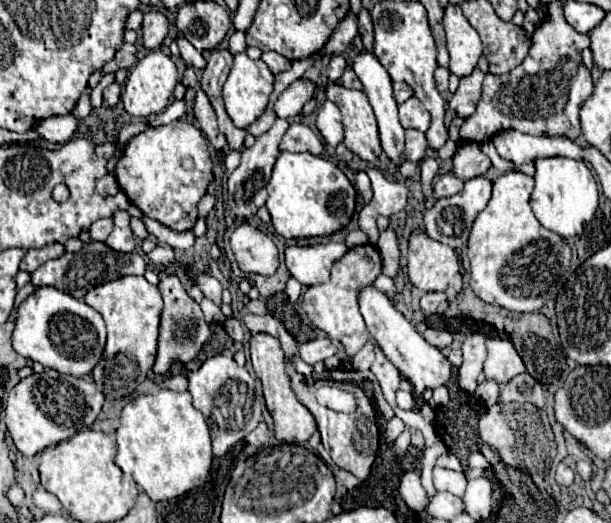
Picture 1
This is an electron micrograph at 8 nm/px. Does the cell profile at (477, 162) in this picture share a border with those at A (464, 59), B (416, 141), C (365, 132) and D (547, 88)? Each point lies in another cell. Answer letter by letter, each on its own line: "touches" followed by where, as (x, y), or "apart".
A: apart
B: apart
C: apart
D: touches (470, 141)

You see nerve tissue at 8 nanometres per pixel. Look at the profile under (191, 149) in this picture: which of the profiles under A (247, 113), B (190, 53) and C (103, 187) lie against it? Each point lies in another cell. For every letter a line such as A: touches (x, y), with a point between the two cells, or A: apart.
A: apart
B: apart
C: touches (116, 182)

